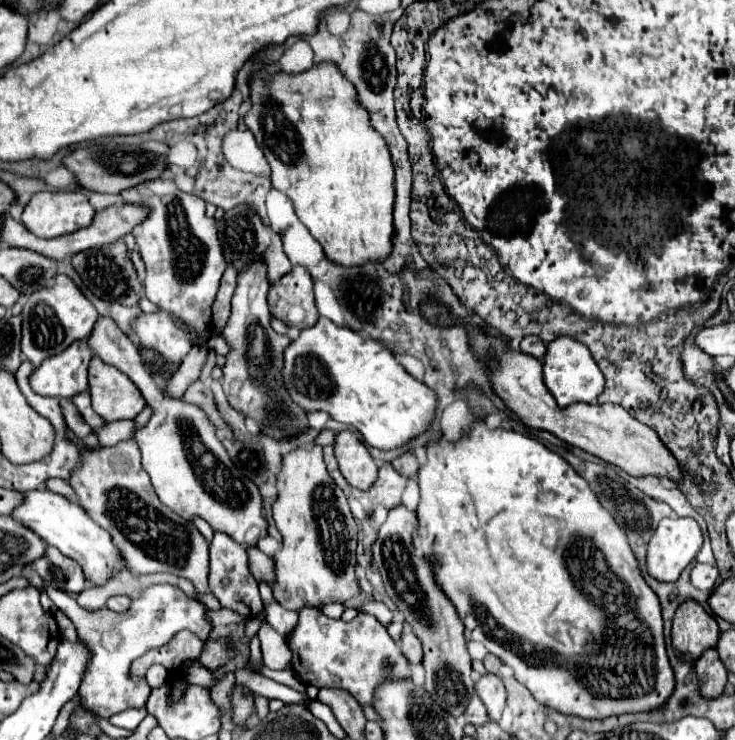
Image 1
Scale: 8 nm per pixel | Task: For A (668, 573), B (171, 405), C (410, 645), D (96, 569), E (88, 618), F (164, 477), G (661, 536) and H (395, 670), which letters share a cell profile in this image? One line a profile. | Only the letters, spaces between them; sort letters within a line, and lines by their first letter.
A G
B F
C
D
E
H

